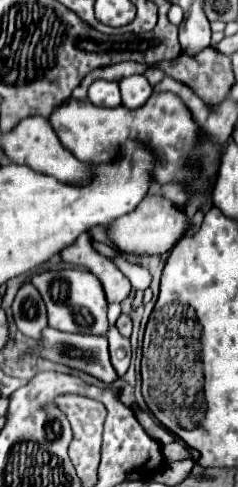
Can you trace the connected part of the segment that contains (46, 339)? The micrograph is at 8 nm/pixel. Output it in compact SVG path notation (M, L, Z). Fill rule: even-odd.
M45 327L41 333L39 343L31 349L31 355L47 359L47 361L55 361L61 365L67 365L71 369L79 369L85 371L97 379L101 379L105 385L113 385L117 381L117 373L109 361L109 349L107 349L107 341L105 337L93 337L93 335L73 335L73 333L63 333L51 327Z

